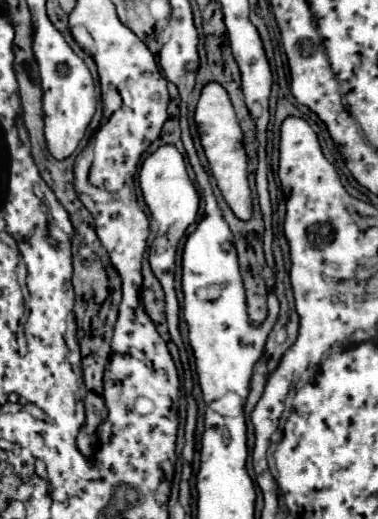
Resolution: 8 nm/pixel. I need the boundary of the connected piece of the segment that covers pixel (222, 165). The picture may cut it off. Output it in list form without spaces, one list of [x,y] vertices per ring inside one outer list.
[[[208,83],[202,89],[194,121],[200,131],[200,141],[206,153],[206,159],[210,163],[210,171],[218,183],[218,189],[224,195],[224,201],[230,205],[234,215],[242,221],[248,221],[252,217],[252,193],[248,187],[248,171],[246,171],[246,151],[242,145],[242,129],[238,125],[234,107],[230,103],[230,97],[226,95],[226,89],[220,83]]]

